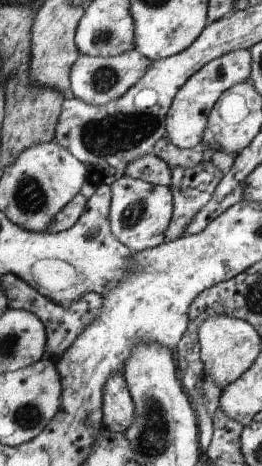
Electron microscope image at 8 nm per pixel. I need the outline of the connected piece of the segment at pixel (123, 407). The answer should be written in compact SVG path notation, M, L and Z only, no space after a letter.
M115 373L109 379L103 393L102 423L105 429L114 433L115 436L118 433L124 433L131 425L133 413L135 413L135 403L133 403L125 376L121 373Z

